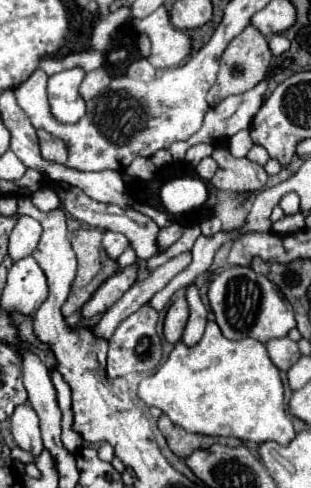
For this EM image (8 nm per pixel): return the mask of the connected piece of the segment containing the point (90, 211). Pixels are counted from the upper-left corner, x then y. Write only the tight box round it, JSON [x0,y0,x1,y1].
[52,183,158,259]

